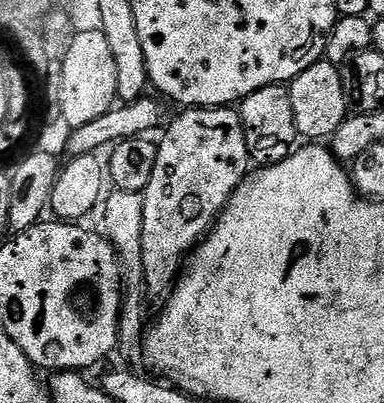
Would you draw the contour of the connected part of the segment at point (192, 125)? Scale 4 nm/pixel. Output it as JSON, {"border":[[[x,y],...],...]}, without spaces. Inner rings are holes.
{"border":[[[186,108],[182,115],[165,127],[166,135],[157,143],[158,155],[152,168],[152,176],[146,189],[141,191],[143,198],[143,264],[145,293],[152,299],[165,299],[174,289],[178,275],[194,247],[209,234],[218,221],[230,197],[238,185],[251,173],[252,163],[246,133],[242,127],[242,116],[234,108]]]}

